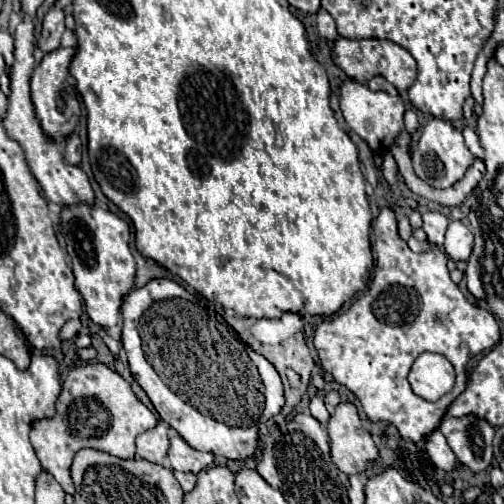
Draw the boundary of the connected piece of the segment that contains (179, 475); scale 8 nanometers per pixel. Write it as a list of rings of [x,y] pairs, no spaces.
[[[174,471],[174,477],[178,479],[178,483],[180,483],[180,487],[188,493],[188,491],[192,491],[194,489],[194,485],[196,485],[196,475],[192,475],[192,473],[182,473],[182,471]]]

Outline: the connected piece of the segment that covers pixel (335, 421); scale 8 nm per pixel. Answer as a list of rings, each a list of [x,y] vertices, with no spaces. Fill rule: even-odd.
[[[340,403],[334,409],[334,413],[330,415],[330,421],[328,421],[328,435],[330,435],[332,461],[346,475],[364,473],[366,465],[378,457],[378,449],[376,449],[370,433],[362,427],[358,411],[356,411],[356,407],[352,403]]]

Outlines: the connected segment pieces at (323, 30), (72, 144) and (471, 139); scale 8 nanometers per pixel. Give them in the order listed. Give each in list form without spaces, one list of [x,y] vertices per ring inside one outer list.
[[[320,9],[320,11],[316,13],[316,23],[318,23],[318,31],[320,31],[320,35],[322,35],[324,39],[328,39],[328,41],[338,39],[336,23],[334,23],[332,15],[330,15],[326,9]]]
[[[76,133],[66,139],[64,161],[66,161],[68,165],[78,165],[78,163],[80,163],[80,139],[78,139]]]
[[[470,127],[464,129],[464,141],[466,141],[466,147],[470,149],[470,153],[472,153],[474,157],[478,157],[480,161],[484,161],[484,157],[482,157],[482,147],[480,147],[480,141],[478,141],[478,135],[476,135],[474,129],[470,129]]]

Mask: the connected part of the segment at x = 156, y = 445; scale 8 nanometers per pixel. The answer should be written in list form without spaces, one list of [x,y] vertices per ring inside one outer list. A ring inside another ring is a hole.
[[[160,421],[154,429],[140,433],[136,437],[136,453],[146,461],[164,463],[168,453],[168,425]]]

